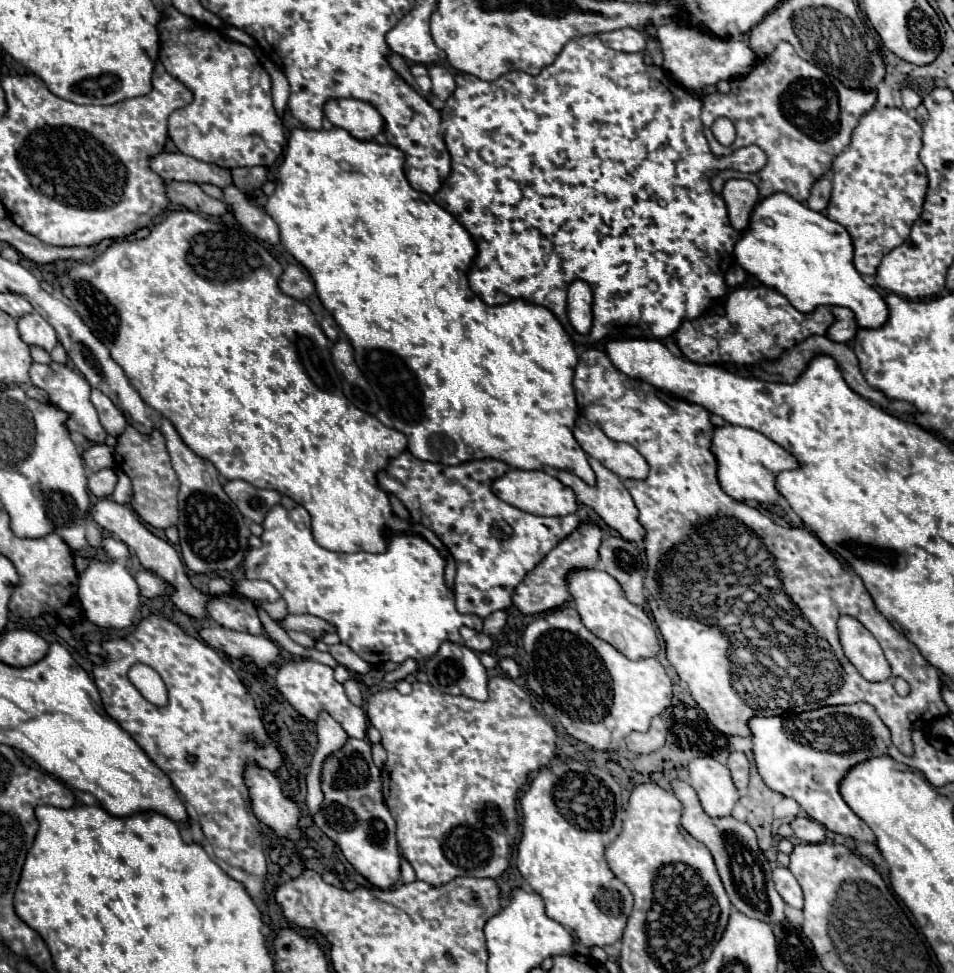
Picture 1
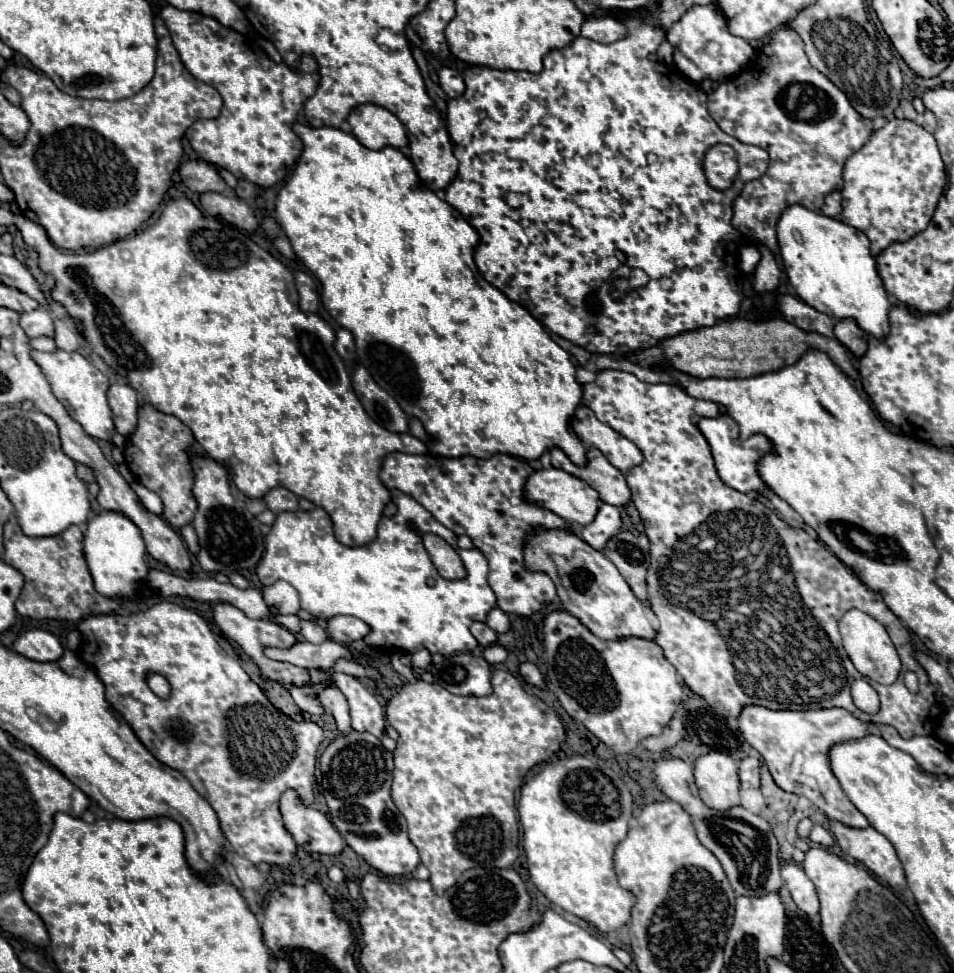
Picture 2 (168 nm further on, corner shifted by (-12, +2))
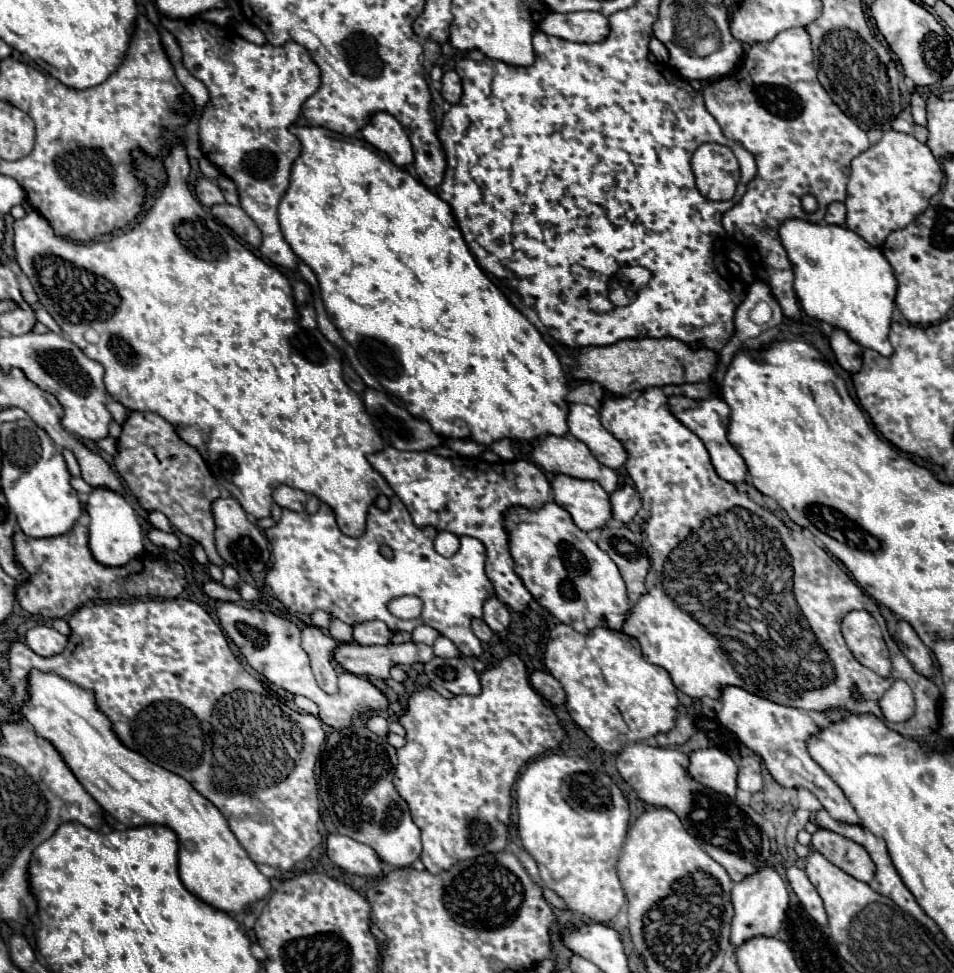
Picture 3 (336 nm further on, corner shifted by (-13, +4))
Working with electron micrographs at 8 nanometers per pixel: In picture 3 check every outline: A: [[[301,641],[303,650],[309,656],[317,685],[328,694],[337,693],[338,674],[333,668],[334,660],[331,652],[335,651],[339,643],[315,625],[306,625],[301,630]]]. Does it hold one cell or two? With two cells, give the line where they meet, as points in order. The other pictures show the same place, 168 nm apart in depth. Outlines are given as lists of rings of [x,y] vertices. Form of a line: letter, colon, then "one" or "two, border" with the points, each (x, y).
A: one

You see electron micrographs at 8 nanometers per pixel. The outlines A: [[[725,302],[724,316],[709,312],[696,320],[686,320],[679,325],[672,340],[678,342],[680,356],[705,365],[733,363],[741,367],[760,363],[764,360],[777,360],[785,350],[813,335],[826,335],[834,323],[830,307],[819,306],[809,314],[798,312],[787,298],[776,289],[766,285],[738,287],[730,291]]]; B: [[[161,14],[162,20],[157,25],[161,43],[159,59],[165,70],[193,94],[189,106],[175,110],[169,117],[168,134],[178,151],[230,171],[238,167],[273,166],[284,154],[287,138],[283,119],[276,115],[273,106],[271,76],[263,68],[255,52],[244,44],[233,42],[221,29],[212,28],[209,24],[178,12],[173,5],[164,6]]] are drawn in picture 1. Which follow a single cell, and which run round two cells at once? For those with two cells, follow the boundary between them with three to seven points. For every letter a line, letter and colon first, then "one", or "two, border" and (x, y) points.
A: one
B: one

